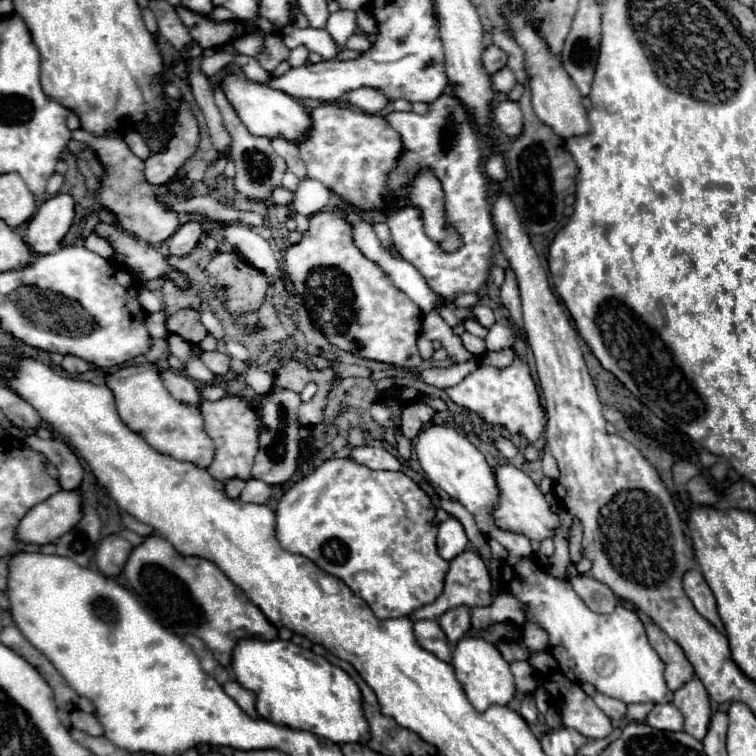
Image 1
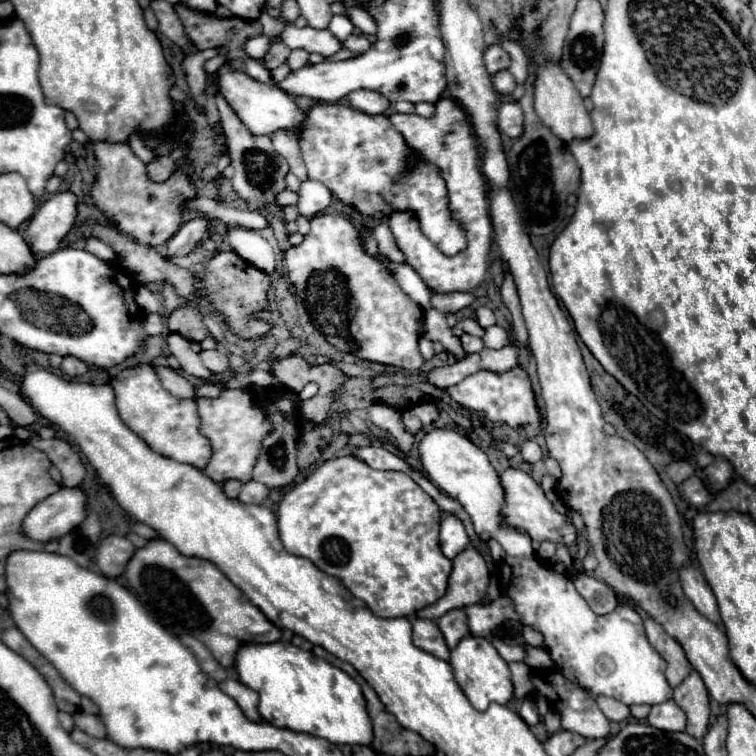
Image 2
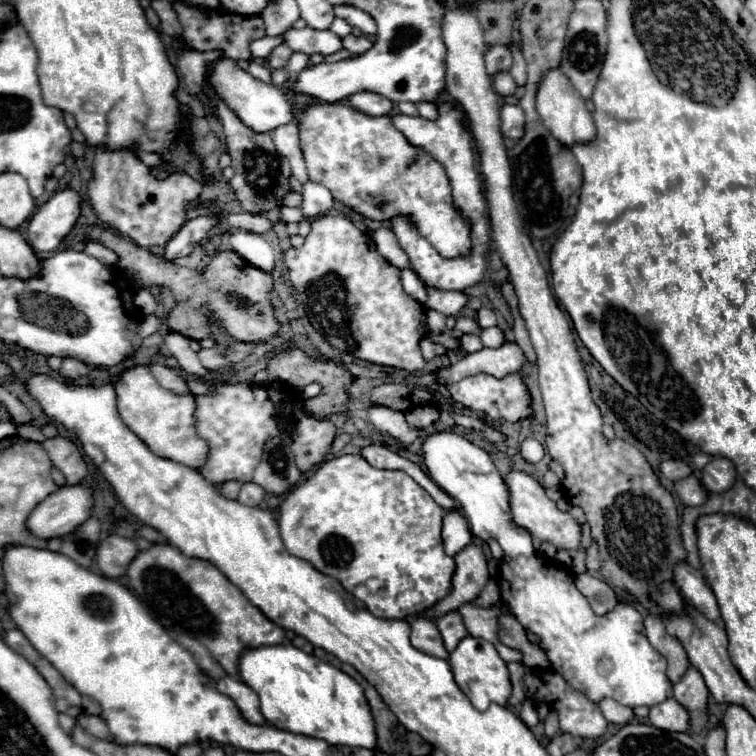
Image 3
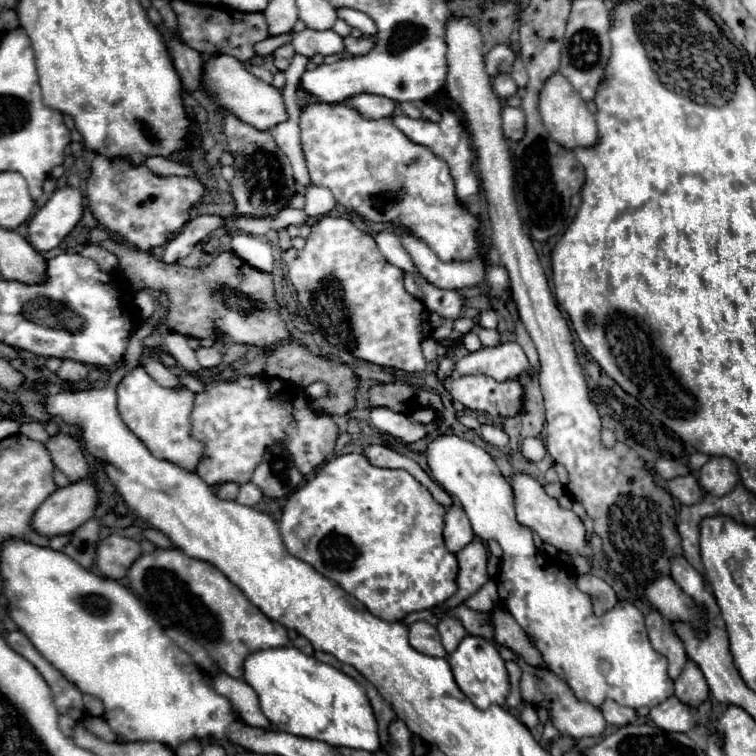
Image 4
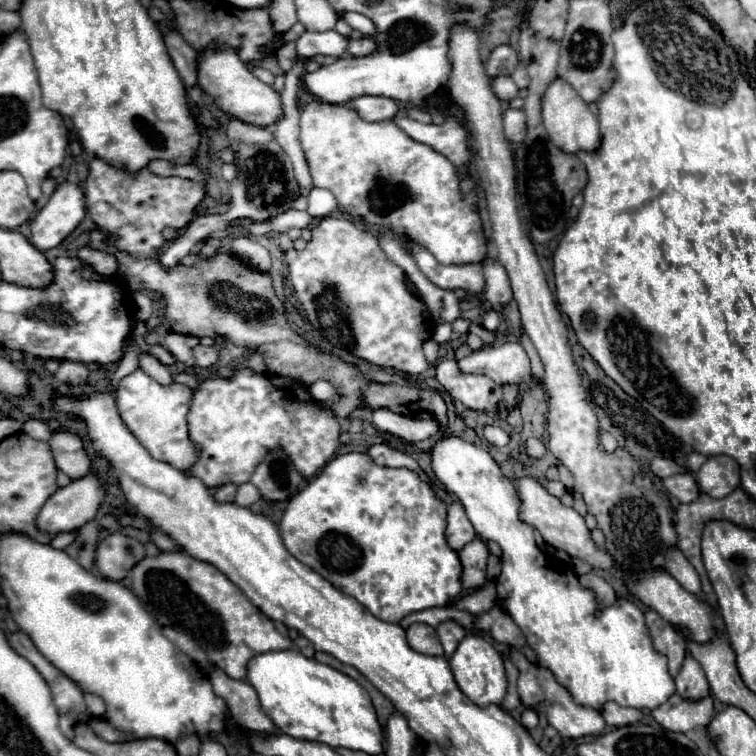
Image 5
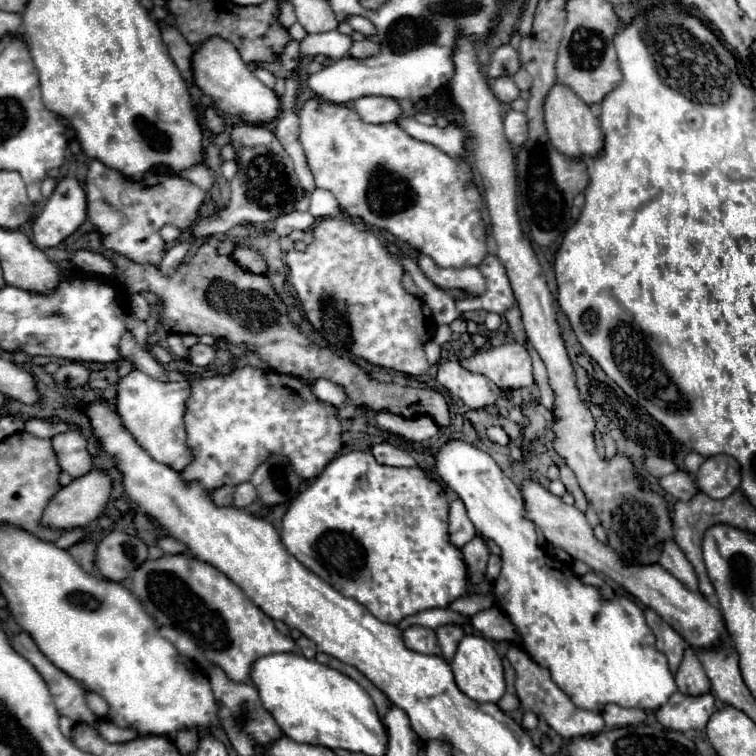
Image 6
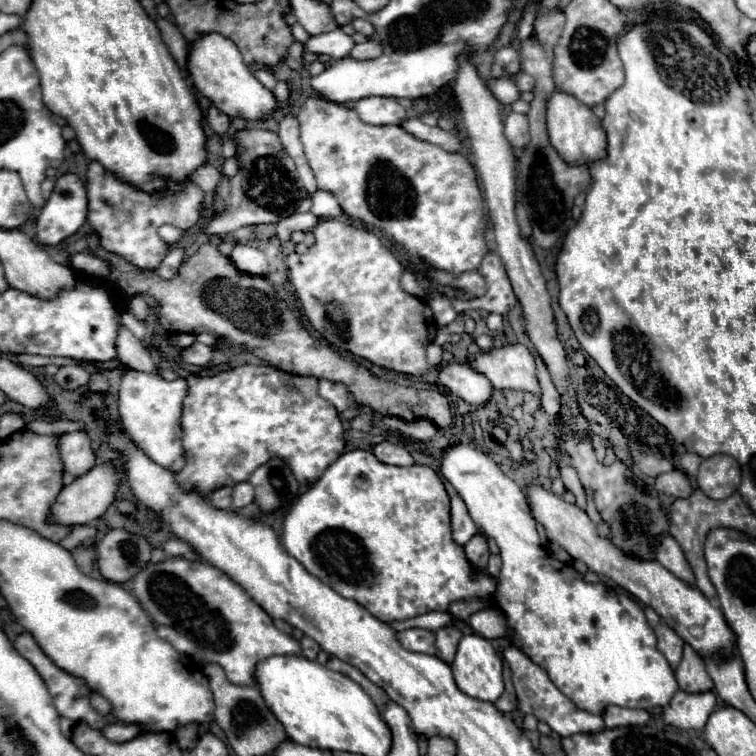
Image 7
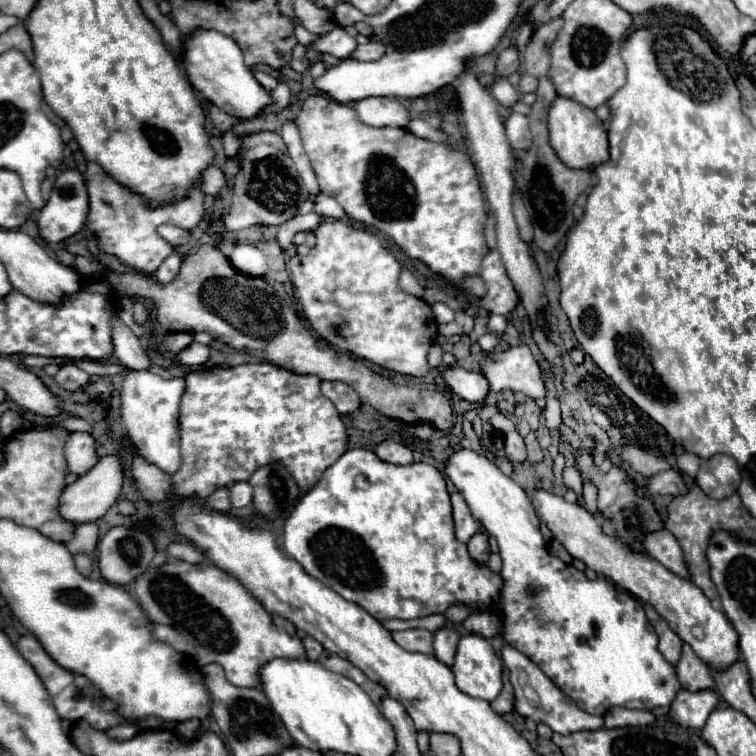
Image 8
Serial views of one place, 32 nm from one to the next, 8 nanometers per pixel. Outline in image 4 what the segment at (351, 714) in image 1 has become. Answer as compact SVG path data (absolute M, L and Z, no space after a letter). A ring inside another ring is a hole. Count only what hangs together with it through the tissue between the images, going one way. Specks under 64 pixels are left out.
M282 646L248 654L242 670L244 682L256 690L262 712L276 730L322 740L332 746L368 752L380 750L376 718L364 688L334 666L316 660L314 656L306 656L294 646Z

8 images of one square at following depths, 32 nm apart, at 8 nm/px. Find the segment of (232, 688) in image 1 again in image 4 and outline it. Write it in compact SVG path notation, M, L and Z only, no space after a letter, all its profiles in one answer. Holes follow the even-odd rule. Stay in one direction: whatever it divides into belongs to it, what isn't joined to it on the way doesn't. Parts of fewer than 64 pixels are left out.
M222 672L214 678L214 688L216 688L216 692L220 692L222 696L226 696L232 702L238 718L244 724L258 726L258 728L270 728L268 718L260 710L258 694L244 680L232 678Z

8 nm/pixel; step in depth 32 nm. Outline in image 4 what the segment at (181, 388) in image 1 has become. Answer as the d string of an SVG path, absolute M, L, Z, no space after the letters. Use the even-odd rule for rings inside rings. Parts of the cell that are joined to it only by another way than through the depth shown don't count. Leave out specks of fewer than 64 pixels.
M146 358L146 362L142 364L144 368L148 368L148 374L164 388L182 388L182 382L178 380L178 376L166 368L162 362L158 362L156 358Z

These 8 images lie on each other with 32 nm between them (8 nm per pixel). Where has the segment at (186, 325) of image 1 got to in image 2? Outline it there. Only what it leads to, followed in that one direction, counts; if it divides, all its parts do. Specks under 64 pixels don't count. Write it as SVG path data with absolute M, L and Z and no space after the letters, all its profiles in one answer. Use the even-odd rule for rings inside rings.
M194 304L182 306L176 312L172 312L168 318L168 330L192 342L202 342L208 336L206 326L202 324L202 316Z

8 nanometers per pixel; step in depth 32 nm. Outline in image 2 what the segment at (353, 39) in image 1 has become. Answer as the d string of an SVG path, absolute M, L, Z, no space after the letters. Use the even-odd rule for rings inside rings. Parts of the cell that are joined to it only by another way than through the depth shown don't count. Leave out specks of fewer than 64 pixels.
M352 34L352 36L348 36L348 40L344 40L344 44L342 44L344 48L348 48L348 50L352 50L352 52L356 52L356 54L362 54L362 52L366 52L372 44L370 44L370 40L364 36L364 34Z

